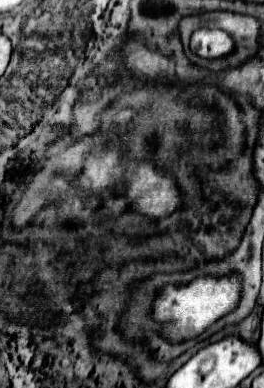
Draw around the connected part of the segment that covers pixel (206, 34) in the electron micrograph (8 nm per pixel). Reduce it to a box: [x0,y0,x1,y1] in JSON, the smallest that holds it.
[190,29,234,57]

